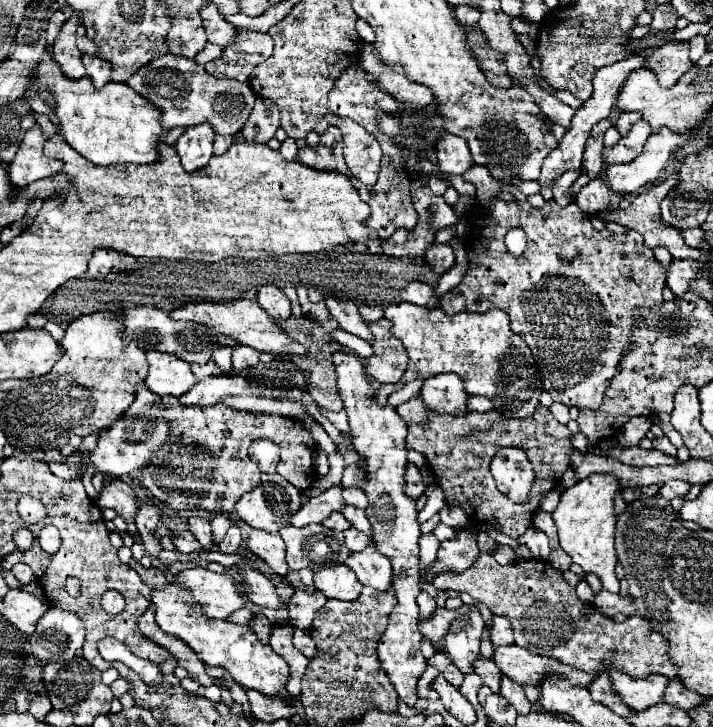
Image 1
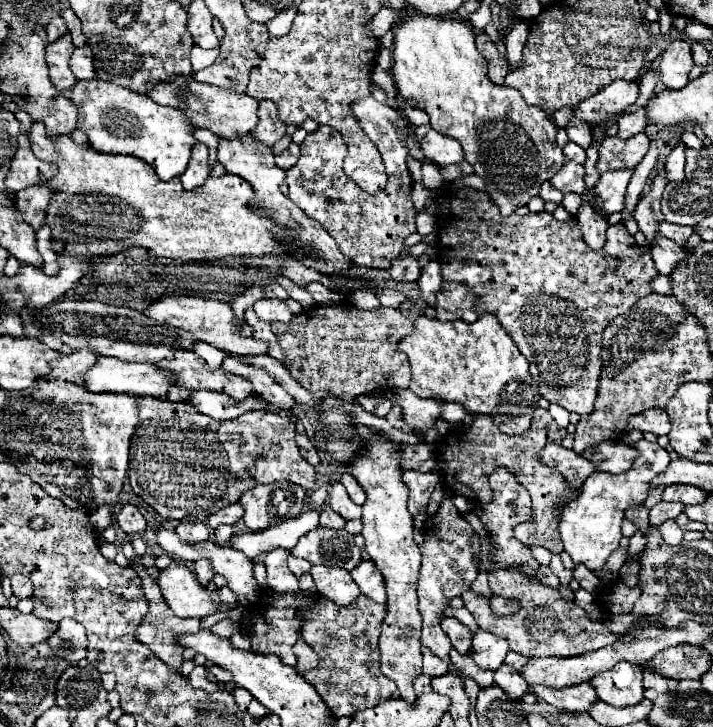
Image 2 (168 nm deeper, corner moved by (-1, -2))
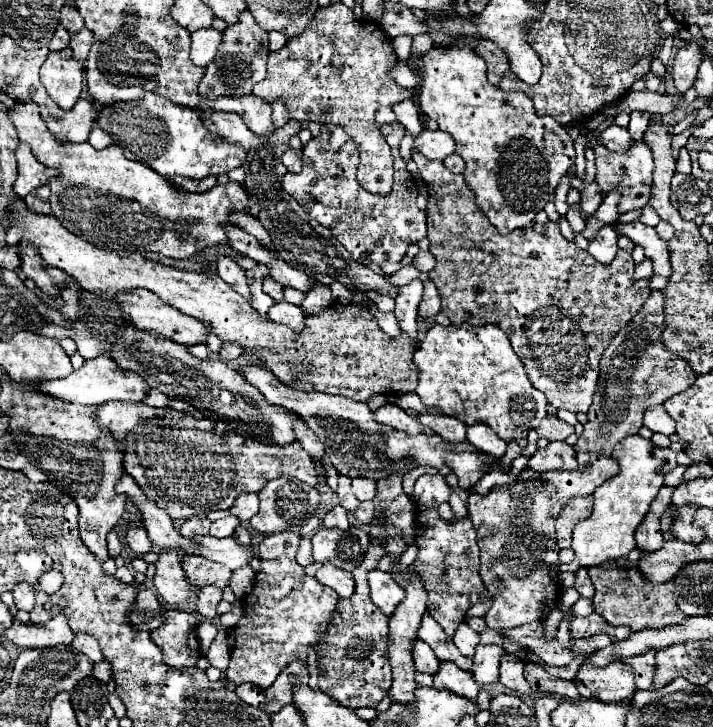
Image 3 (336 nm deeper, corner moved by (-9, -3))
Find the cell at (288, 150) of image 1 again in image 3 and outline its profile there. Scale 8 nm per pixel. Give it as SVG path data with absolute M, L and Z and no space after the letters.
M289 149L289 151L283 153L281 161L283 161L283 165L287 167L289 173L299 173L301 171L301 155L303 155L301 149L297 149L297 151L295 149Z

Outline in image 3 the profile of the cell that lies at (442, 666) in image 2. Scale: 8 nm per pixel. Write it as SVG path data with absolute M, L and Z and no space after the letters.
M420 639L415 643L413 659L415 659L415 667L417 667L417 671L433 673L435 669L439 669L439 659L435 657L435 653L431 653L431 649L429 649L429 647L427 647L427 645Z

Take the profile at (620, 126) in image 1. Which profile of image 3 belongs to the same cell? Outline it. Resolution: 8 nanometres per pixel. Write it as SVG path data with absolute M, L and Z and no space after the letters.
M633 111L631 113L631 123L629 123L627 131L635 141L643 139L643 135L647 131L647 125L649 125L649 117L651 117L651 113L647 113L647 111L643 111L643 113L641 111Z

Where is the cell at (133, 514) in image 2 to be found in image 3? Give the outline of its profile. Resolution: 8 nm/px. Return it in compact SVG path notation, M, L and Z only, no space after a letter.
M129 527L127 535L125 535L125 543L129 545L131 551L135 551L137 555L143 555L143 553L149 553L153 549L153 543L145 531L145 527Z

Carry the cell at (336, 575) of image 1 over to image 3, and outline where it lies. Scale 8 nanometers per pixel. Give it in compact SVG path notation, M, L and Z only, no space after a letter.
M323 563L323 567L317 571L317 581L331 587L339 597L347 599L355 593L355 579L351 573L335 567L333 563Z

